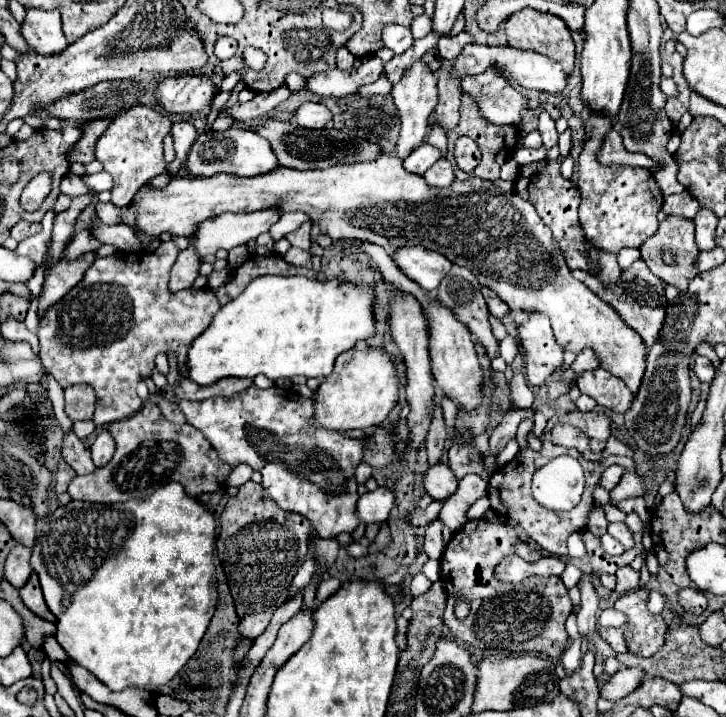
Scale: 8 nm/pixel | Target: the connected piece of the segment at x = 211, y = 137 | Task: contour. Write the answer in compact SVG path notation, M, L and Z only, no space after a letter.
M230 128L226 132L204 132L198 136L198 140L192 144L186 168L202 178L202 176L212 176L212 174L220 174L220 172L228 172L228 174L236 174L236 176L262 176L268 172L274 172L276 168L280 168L280 162L272 150L272 146L268 144L268 140L264 140L260 134L252 132L252 130L242 130L242 128Z

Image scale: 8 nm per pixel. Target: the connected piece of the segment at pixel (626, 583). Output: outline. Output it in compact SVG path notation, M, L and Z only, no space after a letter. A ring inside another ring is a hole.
M630 565L620 567L620 570L618 570L615 575L616 578L618 578L616 588L614 588L614 592L616 592L616 594L626 594L626 592L630 592L630 590L636 590L636 588L638 588L640 574L638 574L638 572L634 572Z

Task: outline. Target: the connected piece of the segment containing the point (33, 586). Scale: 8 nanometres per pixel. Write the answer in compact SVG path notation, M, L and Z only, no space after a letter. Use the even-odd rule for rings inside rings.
M32 572L30 578L28 578L28 582L20 588L20 598L24 600L26 608L28 608L30 612L34 612L36 616L40 616L40 618L44 618L44 620L50 620L50 622L56 620L56 618L48 612L48 606L44 604L44 598L42 598L42 590L40 590L36 572Z

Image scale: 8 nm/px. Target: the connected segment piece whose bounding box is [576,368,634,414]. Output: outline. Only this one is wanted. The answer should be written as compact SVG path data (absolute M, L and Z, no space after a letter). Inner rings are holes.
M588 370L582 376L576 378L576 384L582 394L592 396L598 404L614 410L614 412L626 412L632 404L632 394L626 388L626 384L612 376L606 370Z

